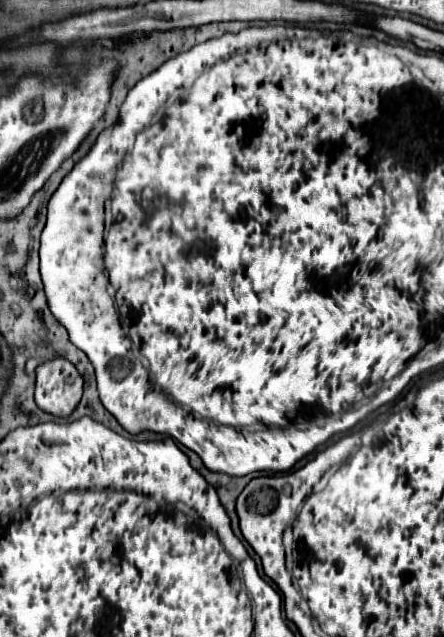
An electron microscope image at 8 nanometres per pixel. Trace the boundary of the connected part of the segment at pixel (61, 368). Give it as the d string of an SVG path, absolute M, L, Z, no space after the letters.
M66 359L42 363L36 371L36 405L56 417L70 417L84 391L84 379Z

